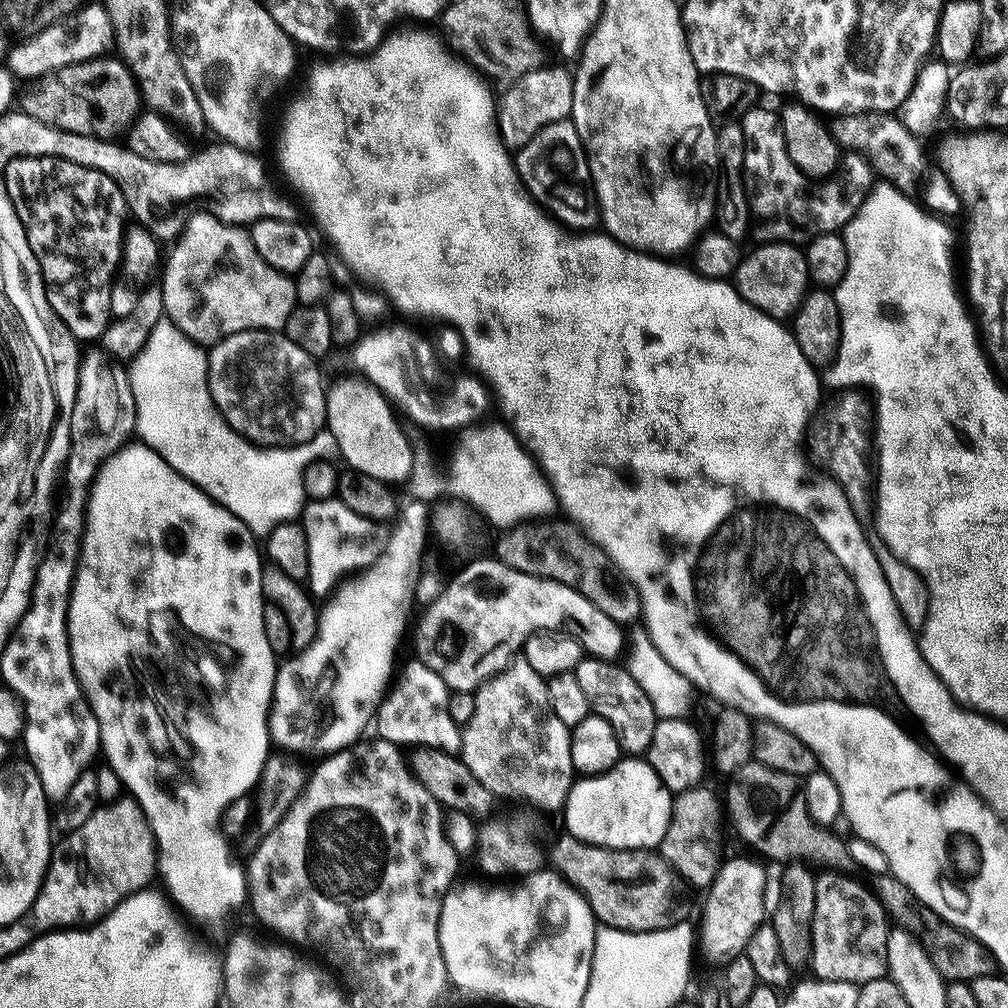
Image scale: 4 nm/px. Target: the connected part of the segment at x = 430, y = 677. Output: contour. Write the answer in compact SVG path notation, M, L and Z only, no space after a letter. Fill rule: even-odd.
M418 658L404 668L394 687L381 700L374 713L375 735L397 746L412 744L416 748L434 748L437 752L456 754L460 751L461 725L454 722L450 703L450 690L430 666ZM397 683L397 684L396 684ZM396 688L396 689L395 689Z

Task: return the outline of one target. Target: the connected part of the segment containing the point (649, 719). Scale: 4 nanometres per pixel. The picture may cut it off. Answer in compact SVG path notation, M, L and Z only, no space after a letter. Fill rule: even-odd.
M584 658L574 671L586 694L591 715L606 718L606 722L614 726L621 753L636 758L647 753L650 738L654 738L654 726L658 717L650 698L646 698L646 690L642 690L642 686L634 682L631 671L619 672L612 667L616 666L603 660Z

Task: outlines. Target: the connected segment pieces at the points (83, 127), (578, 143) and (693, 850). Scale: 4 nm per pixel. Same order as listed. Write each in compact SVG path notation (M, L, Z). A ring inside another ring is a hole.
M119 58L87 60L71 64L50 76L40 76L19 93L19 111L63 132L115 141L123 137L142 112L142 93L136 77ZM120 136L120 137L116 137Z
M571 119L550 122L550 126L544 126L542 130L538 130L538 134L525 140L524 147L515 153L514 163L521 185L528 195L565 229L592 230L601 223L600 206L596 203L596 190L590 174L588 155L584 153L584 143Z
M697 786L689 792L679 793L672 802L672 817L666 830L664 840L658 849L673 868L677 876L692 876L693 889L707 889L720 870L722 855L720 844L716 839L720 836L720 816L722 820L722 800L705 786Z

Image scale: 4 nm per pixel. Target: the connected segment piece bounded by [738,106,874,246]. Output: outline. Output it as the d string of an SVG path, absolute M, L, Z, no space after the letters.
M757 106L741 117L738 123L742 134L746 134L742 184L752 211L750 232L753 237L757 236L760 244L804 246L812 237L840 232L845 224L852 221L852 215L868 197L874 183L874 169L863 155L849 155L852 157L849 160L847 157L842 164L844 176L837 175L831 181L832 192L823 192L820 188L811 188L809 177L804 176L794 162L790 162L780 117L775 111Z

